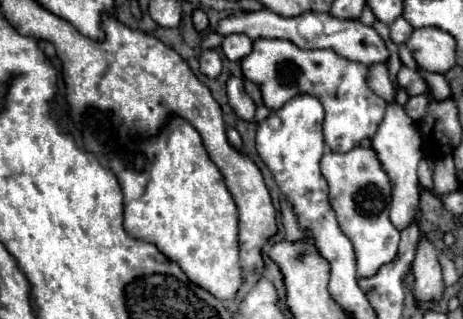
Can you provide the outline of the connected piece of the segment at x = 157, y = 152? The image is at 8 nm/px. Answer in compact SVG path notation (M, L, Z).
M170 117L158 135L140 143L136 153L112 153L108 165L124 193L124 229L154 243L188 273L188 279L208 289L216 299L232 299L242 283L238 255L238 211L224 177L210 161L198 131L180 117Z

